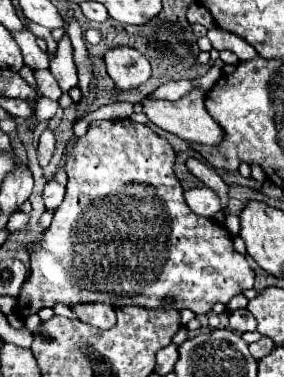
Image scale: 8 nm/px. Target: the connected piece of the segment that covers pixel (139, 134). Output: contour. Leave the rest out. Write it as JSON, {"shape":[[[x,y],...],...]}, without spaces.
{"shape":[[[93,120],[87,128],[87,134],[77,138],[73,150],[67,156],[67,192],[65,192],[65,200],[61,202],[61,206],[55,210],[53,214],[53,222],[51,226],[41,234],[41,240],[37,244],[29,244],[29,260],[31,260],[31,274],[27,278],[27,282],[21,288],[21,302],[17,302],[17,308],[29,312],[29,314],[37,314],[41,308],[53,308],[57,304],[65,304],[65,306],[75,306],[77,302],[101,302],[101,304],[109,304],[113,308],[121,308],[121,306],[143,306],[143,308],[151,308],[157,310],[161,308],[161,302],[165,302],[167,298],[173,302],[173,306],[177,310],[189,308],[191,312],[199,314],[209,314],[211,308],[217,302],[227,304],[233,296],[241,294],[243,290],[253,288],[253,280],[255,274],[247,262],[245,256],[241,256],[239,252],[235,252],[233,248],[233,238],[231,232],[219,224],[211,224],[209,218],[197,216],[195,212],[191,212],[191,208],[187,206],[185,198],[183,198],[183,188],[179,184],[179,180],[175,178],[173,172],[173,162],[175,162],[175,152],[169,146],[169,142],[165,142],[163,138],[155,136],[155,132],[149,126],[137,124],[133,120]]]}

